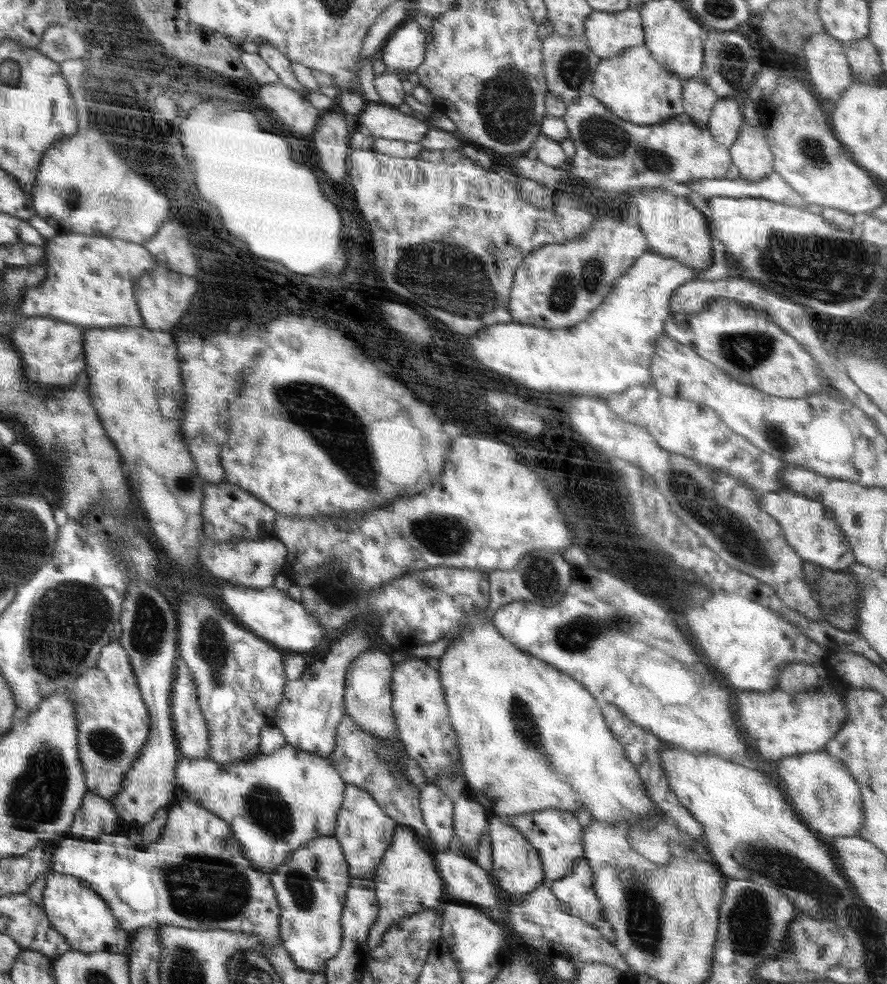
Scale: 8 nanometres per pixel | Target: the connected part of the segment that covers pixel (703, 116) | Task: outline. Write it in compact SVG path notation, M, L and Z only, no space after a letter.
M695 77L688 80L683 87L684 113L696 122L701 128L706 128L710 113L718 102L718 96L706 84Z

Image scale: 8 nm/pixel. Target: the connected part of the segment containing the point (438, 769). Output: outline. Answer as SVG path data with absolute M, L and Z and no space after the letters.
M406 659L394 665L392 673L392 714L398 726L399 740L405 751L423 771L430 785L436 784L436 777L440 773L454 775L456 763L462 766L462 760L457 742L457 734L452 728L444 688L439 679L438 669L425 659Z

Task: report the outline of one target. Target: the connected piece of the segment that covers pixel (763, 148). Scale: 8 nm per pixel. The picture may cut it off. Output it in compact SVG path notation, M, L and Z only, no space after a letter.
M742 124L738 140L728 148L732 166L740 170L740 178L758 182L774 172L774 158L766 134L760 126Z

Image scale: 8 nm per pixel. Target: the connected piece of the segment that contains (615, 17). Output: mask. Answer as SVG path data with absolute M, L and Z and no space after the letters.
M638 8L616 13L593 11L586 20L584 34L592 52L601 59L612 58L645 42Z

